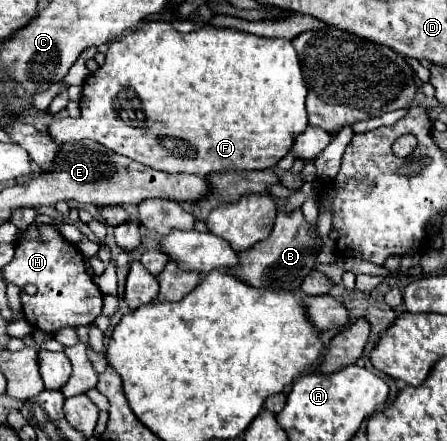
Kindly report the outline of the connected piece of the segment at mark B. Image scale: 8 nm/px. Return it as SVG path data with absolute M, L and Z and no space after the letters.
M295 210L289 216L279 212L275 228L269 234L269 238L255 242L255 246L239 252L237 266L229 268L227 272L243 282L249 282L249 286L255 286L257 290L273 288L273 290L283 290L283 292L295 292L299 290L303 278L313 270L317 254L319 254L317 230L309 228L301 210Z

